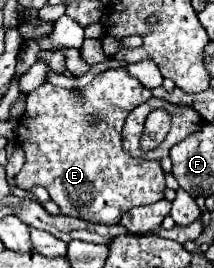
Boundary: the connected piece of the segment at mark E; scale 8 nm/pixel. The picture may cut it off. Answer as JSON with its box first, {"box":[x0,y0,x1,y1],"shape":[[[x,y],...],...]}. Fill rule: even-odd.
{"box":[16,69,166,225],"shape":[[[108,69],[108,71],[100,73],[98,77],[94,77],[94,81],[92,81],[90,85],[82,87],[80,95],[76,95],[76,93],[70,91],[70,89],[62,89],[62,87],[56,87],[56,85],[50,85],[50,83],[44,83],[44,85],[40,85],[38,89],[34,89],[34,91],[26,97],[26,113],[24,113],[24,117],[18,121],[18,143],[20,143],[20,147],[22,147],[24,153],[26,153],[26,163],[24,163],[22,171],[16,175],[18,187],[30,191],[34,185],[42,185],[42,187],[50,193],[50,199],[60,207],[60,213],[62,213],[62,215],[80,217],[80,219],[90,221],[90,223],[106,223],[106,225],[120,223],[122,215],[124,215],[126,211],[130,211],[132,207],[138,207],[138,205],[152,205],[152,203],[164,199],[166,181],[164,181],[164,171],[162,171],[160,163],[158,163],[158,161],[142,161],[142,159],[130,157],[130,155],[122,149],[122,139],[120,139],[122,125],[124,125],[124,119],[128,117],[128,113],[130,113],[132,109],[136,109],[138,103],[146,103],[150,97],[152,97],[150,89],[142,87],[140,81],[134,79],[132,75],[128,75],[126,69]],[[90,115],[98,115],[98,117],[100,117],[100,123],[98,123],[98,125],[92,125],[92,123],[90,123]]]}

